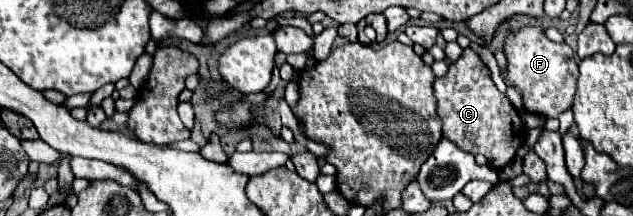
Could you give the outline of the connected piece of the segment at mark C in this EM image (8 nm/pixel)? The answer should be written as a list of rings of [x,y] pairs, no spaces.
[[[465,50],[461,58],[449,66],[447,76],[435,80],[435,94],[445,138],[457,142],[461,150],[483,154],[495,170],[501,170],[515,158],[527,138],[527,128],[511,102],[495,88],[489,68],[473,50]]]

